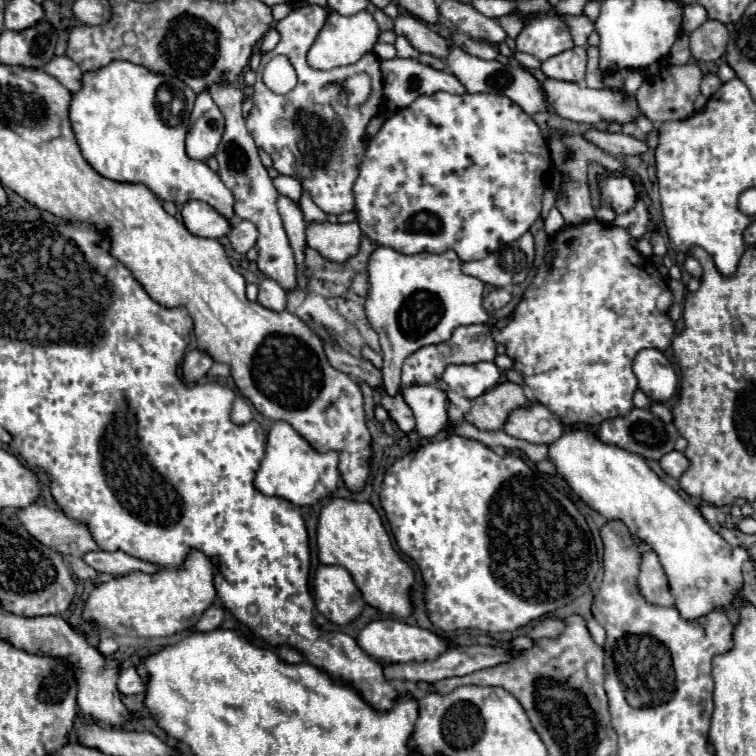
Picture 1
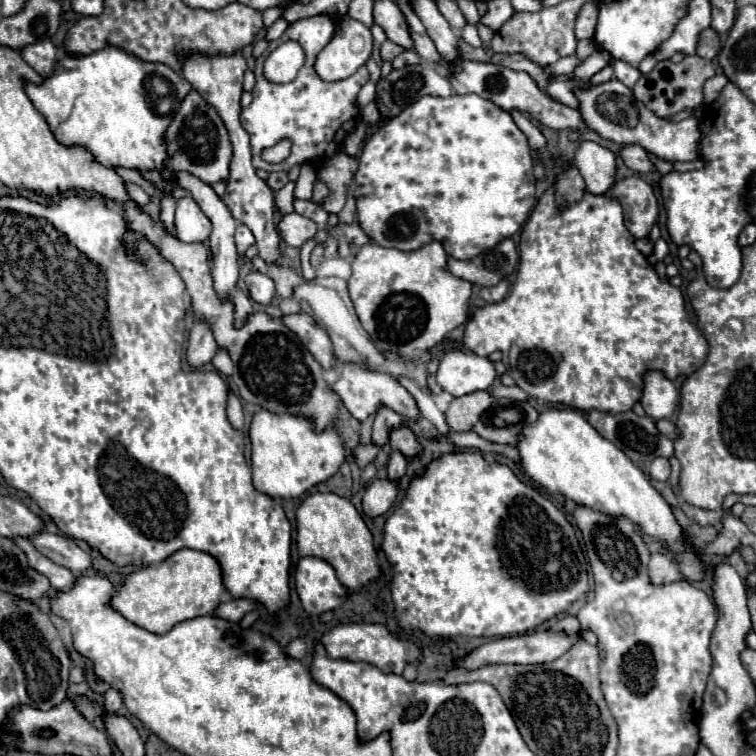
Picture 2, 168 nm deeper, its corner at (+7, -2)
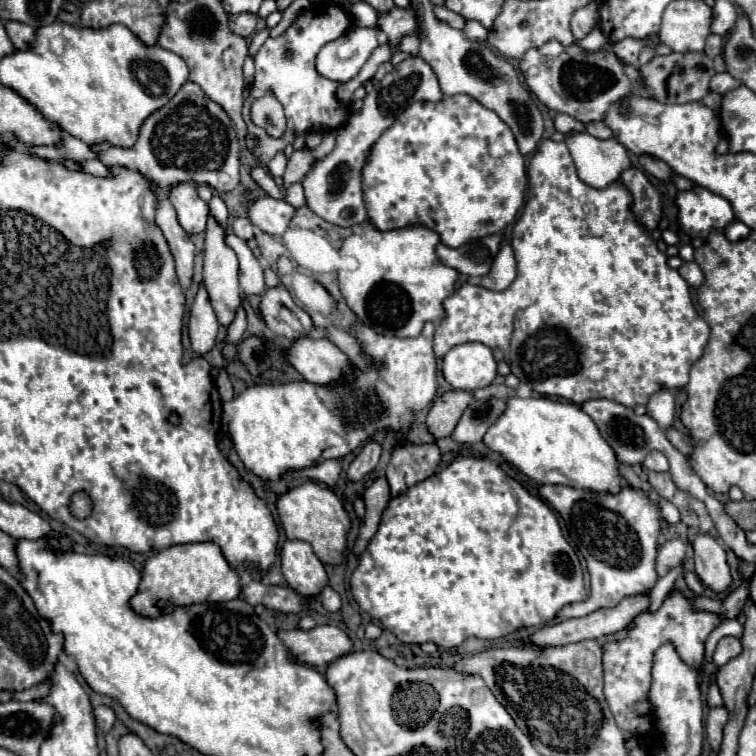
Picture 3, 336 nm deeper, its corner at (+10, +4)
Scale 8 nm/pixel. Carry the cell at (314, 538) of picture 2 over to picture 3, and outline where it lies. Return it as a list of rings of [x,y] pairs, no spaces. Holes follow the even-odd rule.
[[[314,481],[302,483],[298,487],[288,489],[284,495],[276,499],[276,513],[280,517],[282,529],[288,539],[300,539],[312,545],[316,557],[322,563],[338,565],[342,561],[342,551],[346,549],[346,533],[350,531],[350,517],[342,507],[342,501],[334,491],[320,487]]]

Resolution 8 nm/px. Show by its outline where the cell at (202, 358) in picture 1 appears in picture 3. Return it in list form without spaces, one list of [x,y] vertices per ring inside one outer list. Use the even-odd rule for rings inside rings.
[[[202,283],[198,293],[196,293],[194,305],[190,309],[190,321],[188,321],[192,349],[200,355],[208,353],[214,347],[218,329],[220,327],[218,327],[218,321],[216,321],[216,313],[212,309],[210,299],[208,299],[208,291]]]

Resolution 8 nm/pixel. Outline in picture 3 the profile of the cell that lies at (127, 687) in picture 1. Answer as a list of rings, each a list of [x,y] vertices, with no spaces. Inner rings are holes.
[[[96,707],[96,709],[94,709],[94,717],[96,717],[96,727],[98,727],[104,735],[112,729],[112,725],[114,725],[114,721],[116,721],[114,711],[108,709],[108,707]]]

